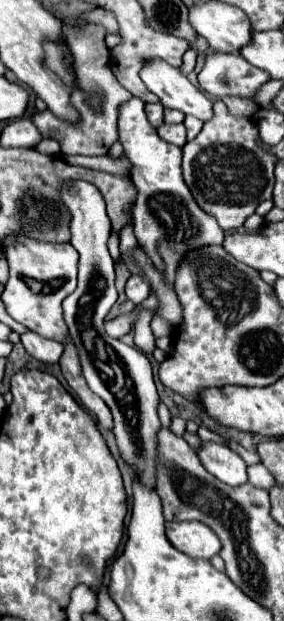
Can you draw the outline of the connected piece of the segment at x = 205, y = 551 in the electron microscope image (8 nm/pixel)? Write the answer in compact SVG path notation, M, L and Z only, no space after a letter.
M200 521L166 523L166 535L178 551L182 551L190 557L212 559L222 549L222 543L216 537L216 533Z

